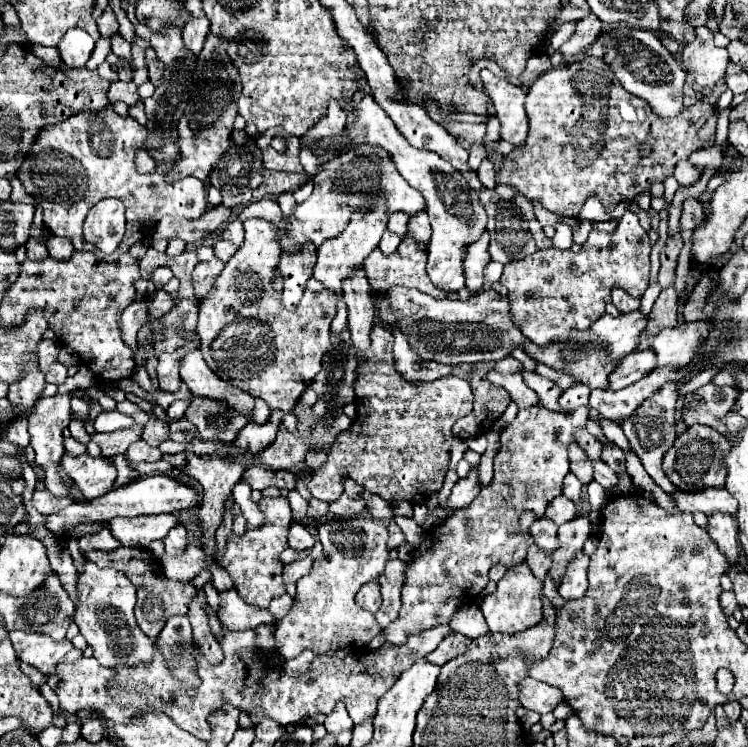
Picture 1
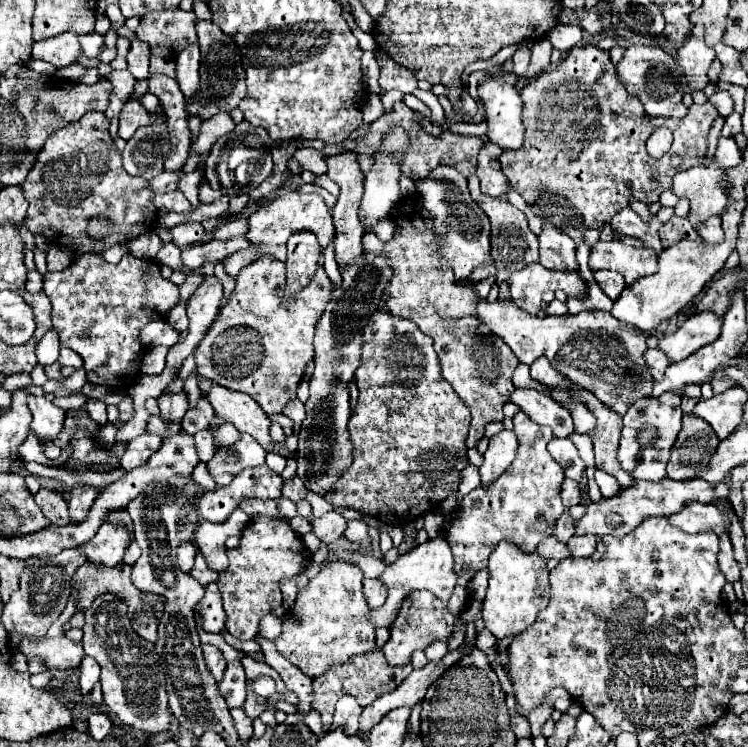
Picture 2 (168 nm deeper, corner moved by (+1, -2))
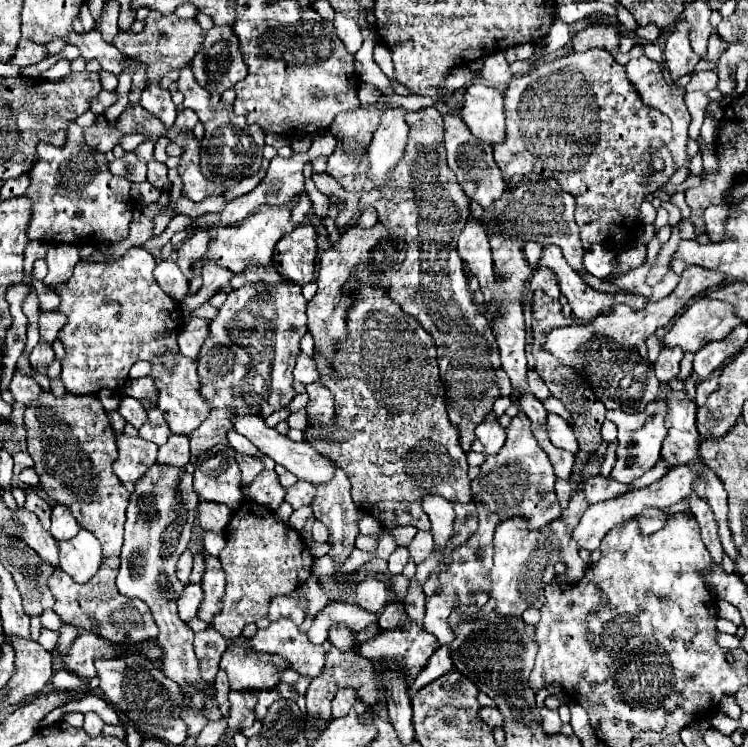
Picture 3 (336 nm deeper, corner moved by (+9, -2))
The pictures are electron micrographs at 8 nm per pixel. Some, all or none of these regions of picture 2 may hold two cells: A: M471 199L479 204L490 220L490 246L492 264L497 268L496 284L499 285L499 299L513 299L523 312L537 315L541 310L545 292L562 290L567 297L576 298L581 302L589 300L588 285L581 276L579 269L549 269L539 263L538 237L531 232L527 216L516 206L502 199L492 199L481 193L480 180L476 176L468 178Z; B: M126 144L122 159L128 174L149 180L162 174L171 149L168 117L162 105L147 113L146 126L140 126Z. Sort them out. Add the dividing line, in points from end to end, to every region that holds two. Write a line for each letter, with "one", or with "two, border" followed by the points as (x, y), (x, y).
A: two, border (538, 261), (527, 263), (523, 267), (516, 269), (508, 277), (510, 296)
B: one

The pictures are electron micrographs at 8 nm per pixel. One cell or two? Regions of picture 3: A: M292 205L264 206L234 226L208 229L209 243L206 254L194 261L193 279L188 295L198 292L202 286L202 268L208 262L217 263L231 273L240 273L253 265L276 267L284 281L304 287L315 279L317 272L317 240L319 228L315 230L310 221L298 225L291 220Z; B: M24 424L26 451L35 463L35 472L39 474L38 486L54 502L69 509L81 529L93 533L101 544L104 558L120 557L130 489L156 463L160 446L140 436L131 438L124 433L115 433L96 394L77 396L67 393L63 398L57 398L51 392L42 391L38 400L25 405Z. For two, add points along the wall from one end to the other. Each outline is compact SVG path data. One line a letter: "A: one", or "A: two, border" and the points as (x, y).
A: two, border (298, 226), (286, 232), (274, 244), (271, 258), (272, 264)
B: two, border (117, 433), (115, 435), (117, 457), (111, 467), (116, 477), (129, 489)

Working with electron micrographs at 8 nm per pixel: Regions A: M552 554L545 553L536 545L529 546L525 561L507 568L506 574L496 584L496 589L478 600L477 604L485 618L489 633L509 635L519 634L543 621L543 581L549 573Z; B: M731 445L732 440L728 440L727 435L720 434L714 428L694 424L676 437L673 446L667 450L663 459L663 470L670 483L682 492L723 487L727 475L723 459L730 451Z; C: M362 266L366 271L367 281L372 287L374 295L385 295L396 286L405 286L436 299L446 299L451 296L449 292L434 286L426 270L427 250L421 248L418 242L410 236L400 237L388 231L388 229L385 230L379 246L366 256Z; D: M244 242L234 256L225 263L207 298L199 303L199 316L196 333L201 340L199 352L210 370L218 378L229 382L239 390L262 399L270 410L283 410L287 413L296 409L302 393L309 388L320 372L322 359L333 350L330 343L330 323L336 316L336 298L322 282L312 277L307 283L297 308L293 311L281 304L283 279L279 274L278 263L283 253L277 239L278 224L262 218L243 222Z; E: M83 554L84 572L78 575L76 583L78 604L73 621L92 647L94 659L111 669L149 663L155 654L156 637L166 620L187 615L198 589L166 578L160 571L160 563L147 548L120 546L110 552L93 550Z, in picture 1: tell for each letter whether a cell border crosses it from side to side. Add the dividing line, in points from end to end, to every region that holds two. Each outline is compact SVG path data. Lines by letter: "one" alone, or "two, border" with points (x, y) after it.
A: two, border (526, 561), (530, 570), (542, 581)
B: one
C: two, border (403, 237), (392, 252), (385, 253), (376, 247)
D: one
E: two, border (85, 561), (115, 568), (129, 580), (136, 592), (135, 622), (154, 641)

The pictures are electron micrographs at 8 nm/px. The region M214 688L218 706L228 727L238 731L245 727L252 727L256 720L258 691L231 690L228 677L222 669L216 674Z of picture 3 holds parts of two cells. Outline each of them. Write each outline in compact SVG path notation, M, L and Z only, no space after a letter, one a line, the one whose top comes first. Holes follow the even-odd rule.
M220 669L216 674L215 685L216 699L218 706L220 706L221 714L223 719L228 719L230 711L229 703L229 692L231 690L228 682L228 677L222 669Z
M230 690L228 697L230 703L229 717L226 719L228 727L238 731L245 727L252 727L256 720L258 691Z

